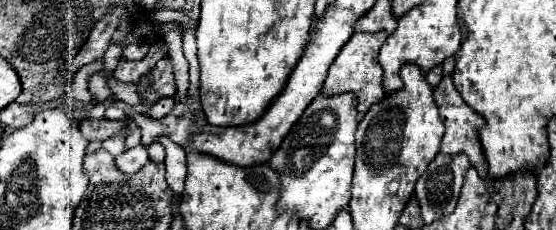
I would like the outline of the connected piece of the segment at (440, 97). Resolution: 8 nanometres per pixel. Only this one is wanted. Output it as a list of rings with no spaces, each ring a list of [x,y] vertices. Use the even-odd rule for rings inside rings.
[[[449,76],[441,80],[441,84],[437,86],[437,90],[435,90],[433,96],[435,96],[437,108],[439,108],[439,116],[441,116],[443,124],[445,124],[445,134],[443,134],[443,140],[441,140],[441,152],[443,152],[443,154],[449,154],[449,156],[467,154],[471,166],[475,166],[477,172],[479,172],[479,176],[485,178],[485,176],[487,176],[487,162],[485,162],[481,144],[479,144],[479,140],[477,140],[477,136],[475,136],[475,130],[481,128],[481,126],[485,124],[485,120],[483,120],[479,114],[475,114],[475,112],[463,102],[461,94],[457,92],[457,88],[453,86],[453,82],[451,82]],[[469,136],[473,136],[473,138],[469,140]]]

